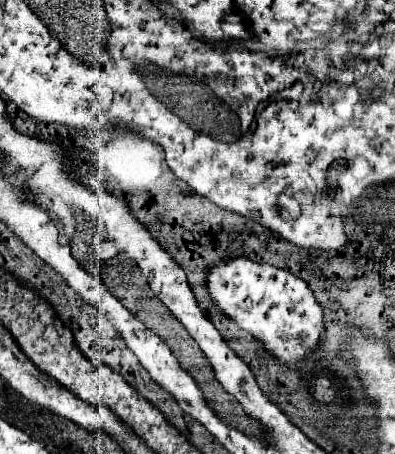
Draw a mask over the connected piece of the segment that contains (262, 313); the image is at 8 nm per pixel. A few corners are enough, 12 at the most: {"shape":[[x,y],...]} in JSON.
{"shape":[[247,258],[207,274],[215,304],[281,362],[323,330],[307,282]]}

